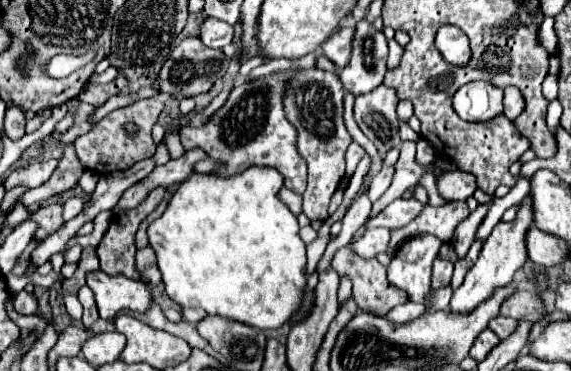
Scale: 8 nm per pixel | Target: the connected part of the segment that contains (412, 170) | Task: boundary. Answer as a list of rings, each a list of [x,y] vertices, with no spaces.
[[[403,142],[401,144],[401,154],[399,154],[399,160],[395,164],[395,174],[393,174],[393,180],[391,180],[391,186],[385,190],[385,194],[373,202],[373,208],[371,208],[371,214],[369,218],[375,218],[391,200],[399,198],[409,186],[417,184],[421,174],[425,170],[433,170],[435,164],[431,166],[421,166],[415,162],[415,148],[413,148],[413,142]]]

